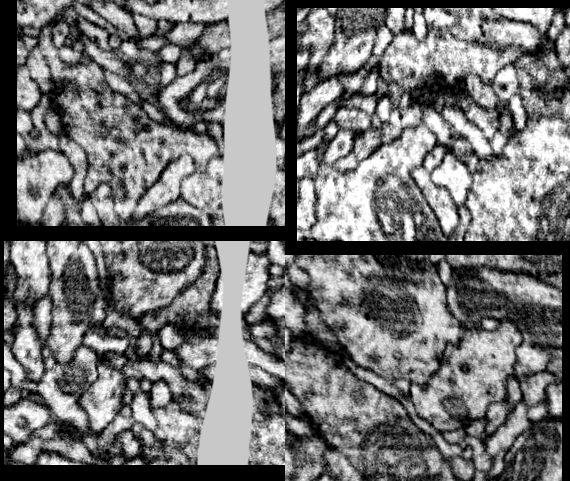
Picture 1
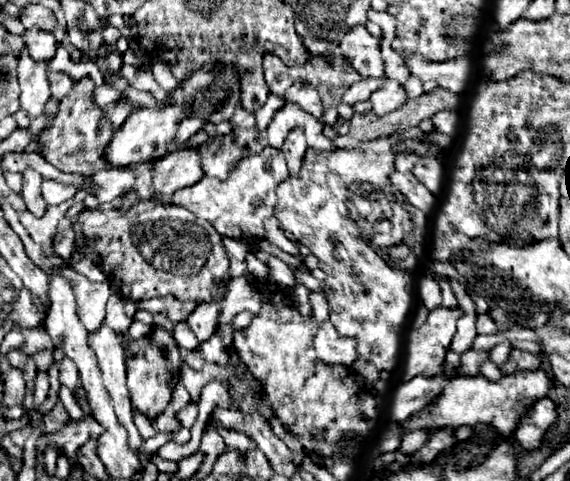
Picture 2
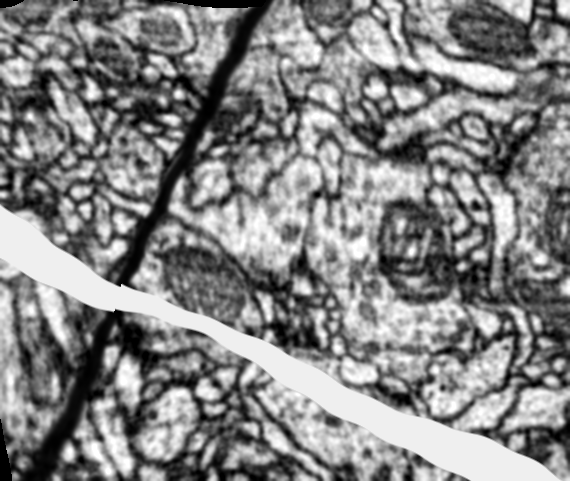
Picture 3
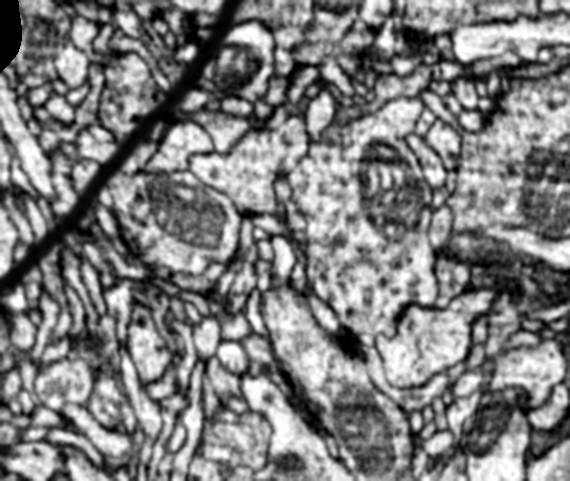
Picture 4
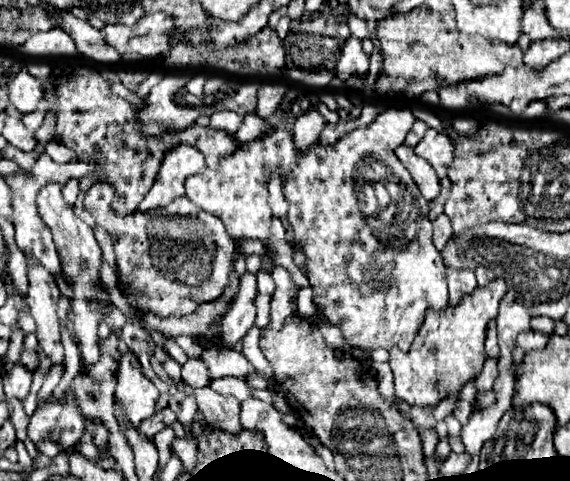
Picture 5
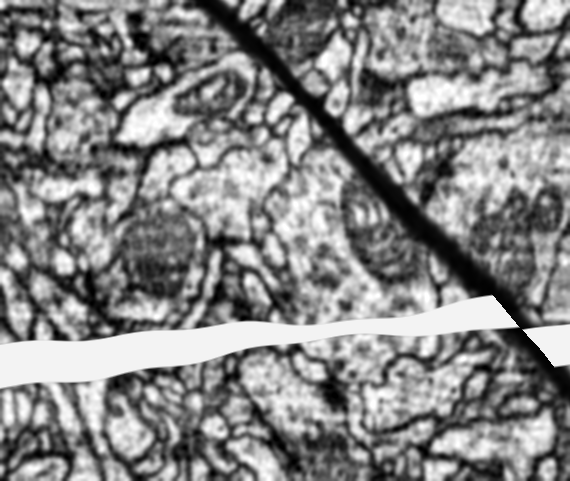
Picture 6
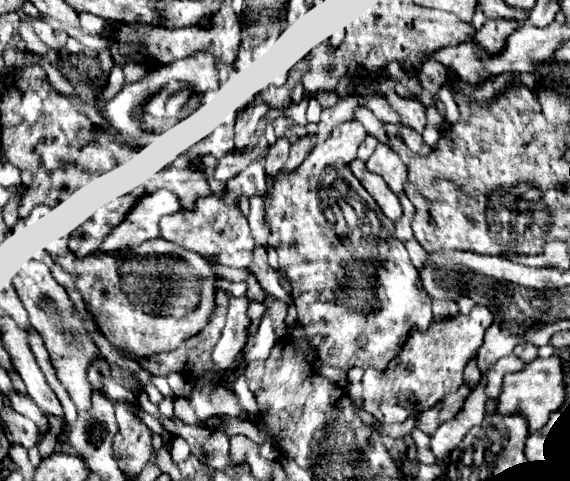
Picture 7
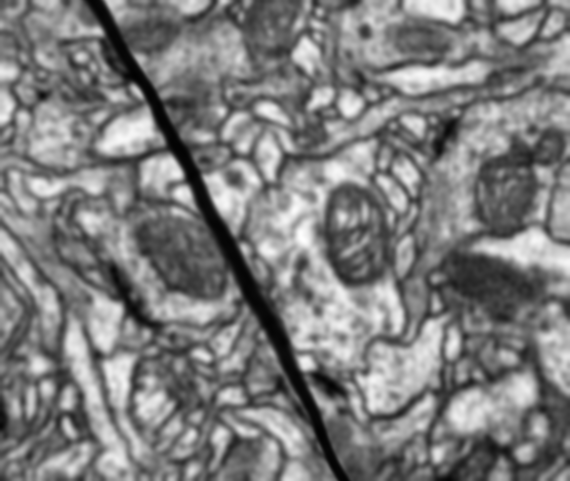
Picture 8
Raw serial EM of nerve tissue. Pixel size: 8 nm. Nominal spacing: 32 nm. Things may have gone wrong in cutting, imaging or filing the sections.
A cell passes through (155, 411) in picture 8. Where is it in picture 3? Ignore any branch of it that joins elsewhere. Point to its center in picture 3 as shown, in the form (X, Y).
(167, 423)

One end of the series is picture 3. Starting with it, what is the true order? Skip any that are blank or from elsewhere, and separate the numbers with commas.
3, 2, 8, 6, 4, 5, 7, 1

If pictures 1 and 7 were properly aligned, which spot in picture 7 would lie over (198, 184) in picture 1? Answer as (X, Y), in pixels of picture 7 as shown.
(184, 224)

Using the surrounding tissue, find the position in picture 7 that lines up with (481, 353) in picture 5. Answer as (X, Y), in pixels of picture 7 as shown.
(458, 374)

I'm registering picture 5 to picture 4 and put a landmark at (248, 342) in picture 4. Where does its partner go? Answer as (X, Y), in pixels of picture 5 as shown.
(242, 374)

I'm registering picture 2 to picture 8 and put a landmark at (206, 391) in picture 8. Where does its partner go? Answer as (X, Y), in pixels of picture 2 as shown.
(193, 385)

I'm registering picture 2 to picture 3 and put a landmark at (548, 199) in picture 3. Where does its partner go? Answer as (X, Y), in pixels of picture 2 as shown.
(471, 169)

